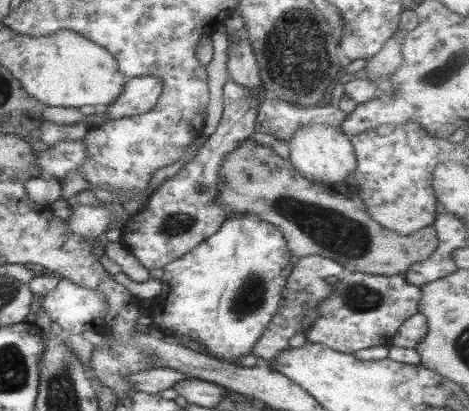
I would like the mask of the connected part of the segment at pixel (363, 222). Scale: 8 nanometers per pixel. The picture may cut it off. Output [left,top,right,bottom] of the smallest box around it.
[216,140,437,277]

